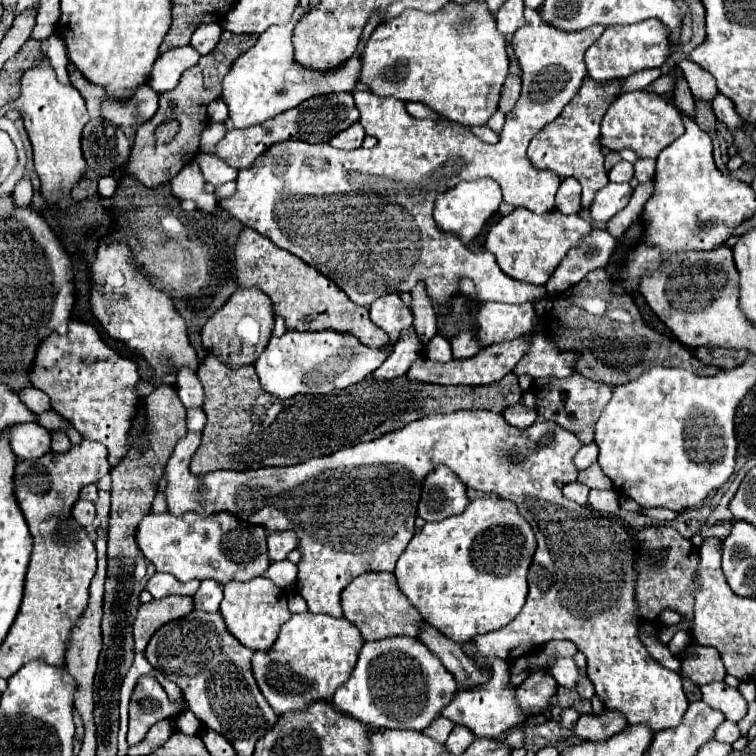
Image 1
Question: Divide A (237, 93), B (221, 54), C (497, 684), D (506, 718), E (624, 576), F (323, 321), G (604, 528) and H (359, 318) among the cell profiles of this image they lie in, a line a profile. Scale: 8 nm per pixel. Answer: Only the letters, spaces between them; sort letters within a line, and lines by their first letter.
A
B
C D
E G
F H

